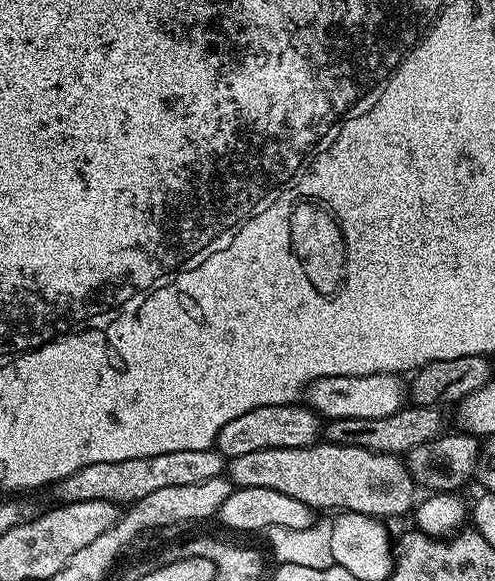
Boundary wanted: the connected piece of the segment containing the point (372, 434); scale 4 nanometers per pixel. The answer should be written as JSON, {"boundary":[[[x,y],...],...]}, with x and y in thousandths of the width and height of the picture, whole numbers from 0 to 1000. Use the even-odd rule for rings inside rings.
{"boundary":[[[816,697],[812,706],[794,709],[794,716],[762,716],[760,719],[695,719],[667,721],[651,735],[655,756],[673,764],[689,764],[705,771],[745,771],[745,778],[770,778],[820,785],[842,764],[859,764],[897,745],[895,713],[887,699]]]}

